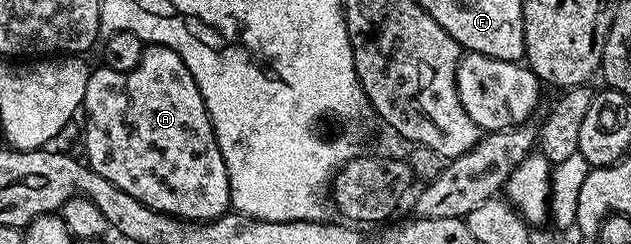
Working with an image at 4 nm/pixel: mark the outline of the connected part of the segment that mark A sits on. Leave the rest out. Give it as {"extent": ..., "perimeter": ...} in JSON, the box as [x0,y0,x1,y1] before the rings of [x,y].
{"extent":[83,44,230,221],"perimeter":[[[146,44],[139,63],[135,67],[131,67],[131,71],[111,71],[104,67],[94,68],[87,79],[83,117],[84,113],[86,157],[84,160],[90,169],[103,175],[103,179],[115,183],[115,187],[119,187],[119,191],[127,191],[127,195],[131,195],[131,199],[137,199],[139,203],[151,207],[157,213],[165,213],[168,217],[180,217],[183,221],[213,221],[216,217],[223,216],[230,208],[227,167],[223,163],[223,155],[217,146],[217,136],[213,130],[205,100],[191,71],[187,71],[187,63],[183,63],[183,59],[179,59],[179,55],[175,51],[171,51],[171,47]]]}

